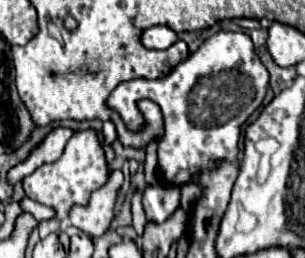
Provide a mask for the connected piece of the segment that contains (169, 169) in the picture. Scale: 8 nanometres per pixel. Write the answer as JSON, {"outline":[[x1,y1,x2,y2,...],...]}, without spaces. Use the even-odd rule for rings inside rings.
{"outline":[[218,31,166,77,120,83,108,97,108,103,128,105,128,97,138,93,138,97,152,99,160,105,164,115,164,137,158,143,158,171,166,185,184,185,190,183,194,175,210,171,222,161,236,161,242,125,262,105,266,87,268,71,258,59,252,39,242,31],[196,119,228,121,200,125]]}

